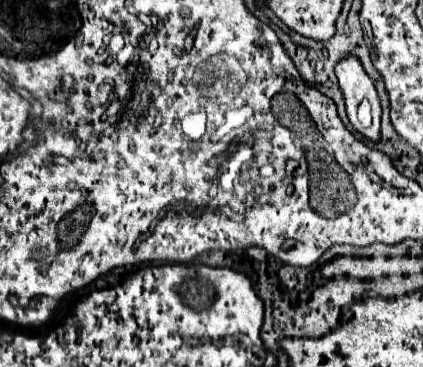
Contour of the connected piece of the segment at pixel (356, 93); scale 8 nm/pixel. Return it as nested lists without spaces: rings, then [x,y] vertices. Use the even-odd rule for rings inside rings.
[[[345,55],[337,67],[335,67],[335,75],[339,79],[339,87],[343,91],[345,97],[345,105],[347,105],[347,117],[351,121],[351,125],[365,137],[369,139],[379,139],[379,123],[381,123],[381,105],[379,105],[379,95],[375,91],[375,85],[371,81],[371,77],[367,75],[367,71],[363,69],[359,57],[355,55]],[[361,99],[369,99],[371,109],[373,109],[373,123],[371,127],[363,127],[357,119],[357,107],[361,103]]]

